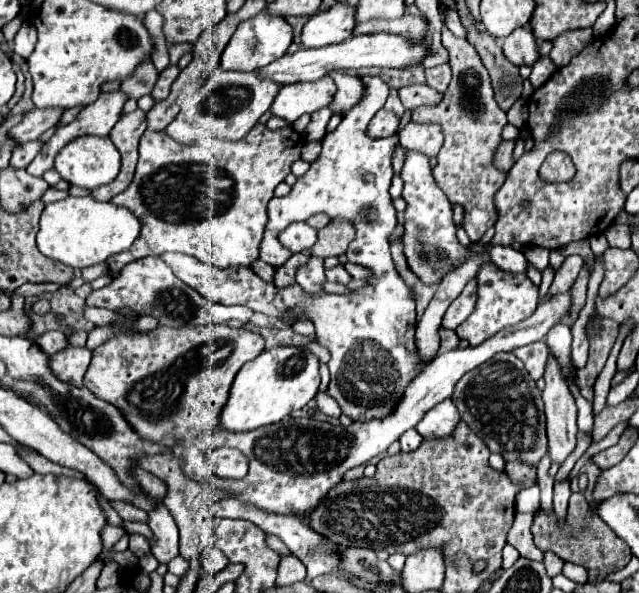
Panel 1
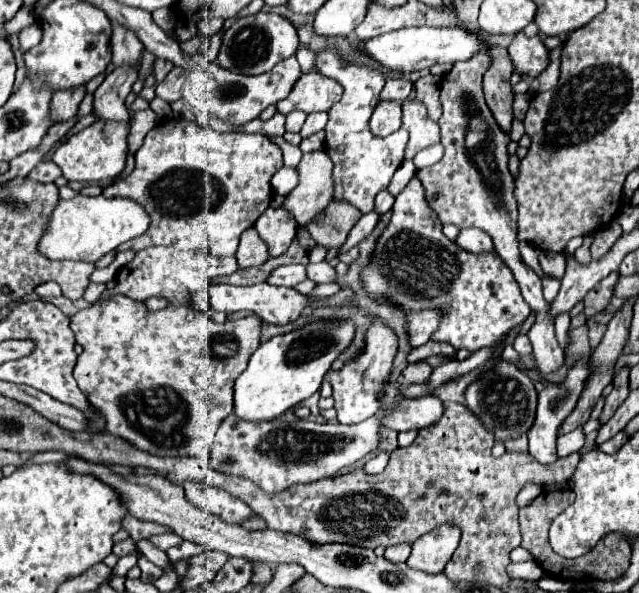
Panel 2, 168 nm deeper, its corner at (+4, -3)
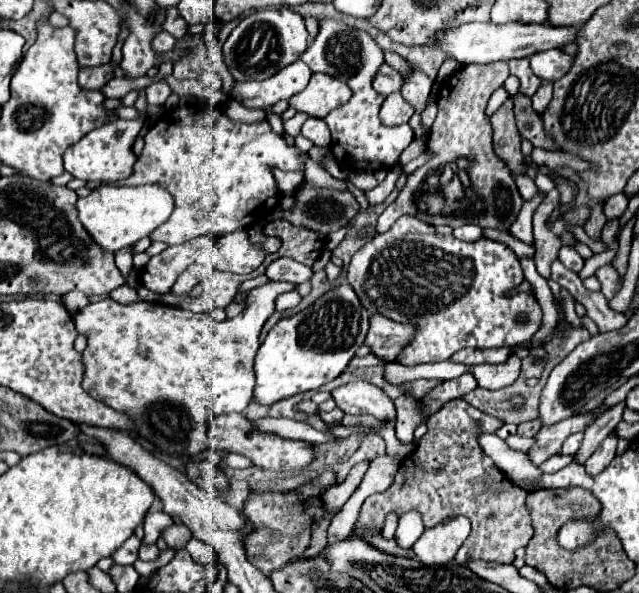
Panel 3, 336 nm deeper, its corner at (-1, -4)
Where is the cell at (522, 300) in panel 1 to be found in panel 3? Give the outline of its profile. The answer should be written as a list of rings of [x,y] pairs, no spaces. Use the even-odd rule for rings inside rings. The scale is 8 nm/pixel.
[[[400,216],[388,232],[376,234],[368,244],[364,244],[352,256],[346,278],[364,308],[388,316],[396,322],[412,322],[418,326],[414,340],[396,358],[408,366],[448,360],[462,348],[482,350],[516,346],[530,340],[542,324],[542,310],[532,294],[518,292],[508,296],[522,282],[524,274],[520,260],[506,244],[494,240],[462,242],[454,236],[440,236],[432,224],[426,224],[414,216]]]

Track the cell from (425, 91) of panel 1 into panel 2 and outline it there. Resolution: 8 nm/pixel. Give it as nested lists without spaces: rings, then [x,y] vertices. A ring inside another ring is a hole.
[[[387,79],[381,99],[391,99],[391,101],[405,101],[413,89],[413,83],[407,79]]]

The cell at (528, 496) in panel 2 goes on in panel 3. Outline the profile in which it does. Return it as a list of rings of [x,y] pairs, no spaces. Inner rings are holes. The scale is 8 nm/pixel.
[[[482,434],[478,438],[482,450],[494,460],[494,464],[512,480],[512,482],[524,482],[532,488],[536,488],[542,470],[534,468],[530,460],[526,460],[526,452],[516,452],[506,446],[504,440],[500,440],[496,434]]]

